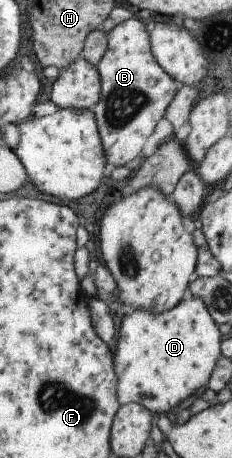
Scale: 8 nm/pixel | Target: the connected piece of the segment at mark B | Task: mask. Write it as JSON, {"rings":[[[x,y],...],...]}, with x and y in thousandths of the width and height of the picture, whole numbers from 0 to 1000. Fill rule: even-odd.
{"rings":[[[552,37],[453,68],[457,107],[414,142],[431,212],[388,240],[431,293],[461,369],[474,371],[560,356],[603,336],[621,308],[655,295],[763,197],[750,175],[664,133],[638,66],[608,44]]]}

